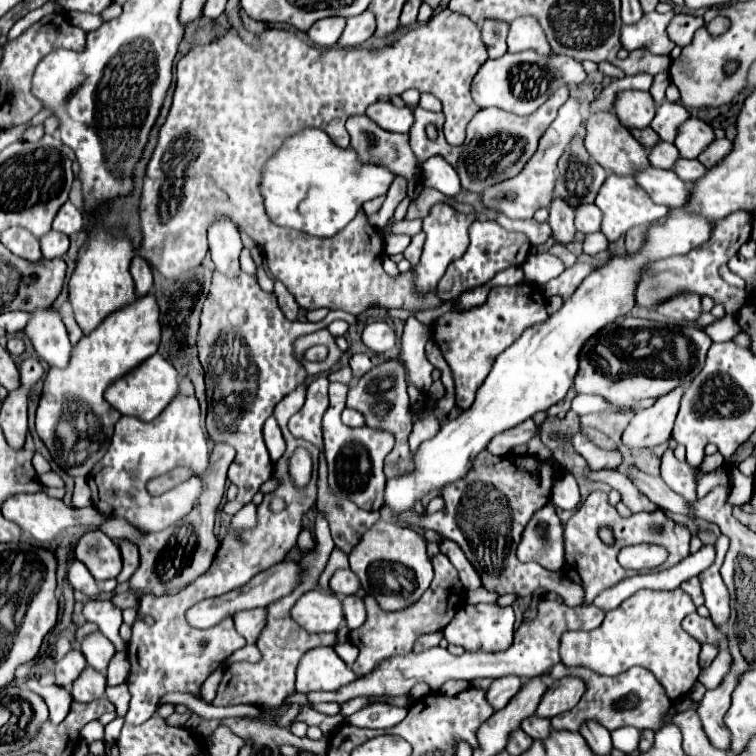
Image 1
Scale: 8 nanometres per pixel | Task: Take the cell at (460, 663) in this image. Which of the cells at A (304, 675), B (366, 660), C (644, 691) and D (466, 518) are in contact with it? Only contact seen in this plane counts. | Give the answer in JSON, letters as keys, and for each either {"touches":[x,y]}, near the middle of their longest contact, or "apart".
{"A":{"touches":[334,689]},"B":{"touches":[393,656]},"C":{"touches":[553,667]},"D":{"touches":[570,605]}}

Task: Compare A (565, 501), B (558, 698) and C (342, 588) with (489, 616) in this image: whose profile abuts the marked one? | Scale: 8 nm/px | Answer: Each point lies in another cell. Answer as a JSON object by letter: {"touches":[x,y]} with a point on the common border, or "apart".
{"A":"apart","B":"apart","C":"apart"}

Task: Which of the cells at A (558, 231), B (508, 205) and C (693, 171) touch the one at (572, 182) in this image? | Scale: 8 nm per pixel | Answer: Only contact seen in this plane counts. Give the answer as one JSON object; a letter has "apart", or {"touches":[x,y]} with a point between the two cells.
{"A":{"touches":[564,201]},"B":{"touches":[557,164]},"C":"apart"}

